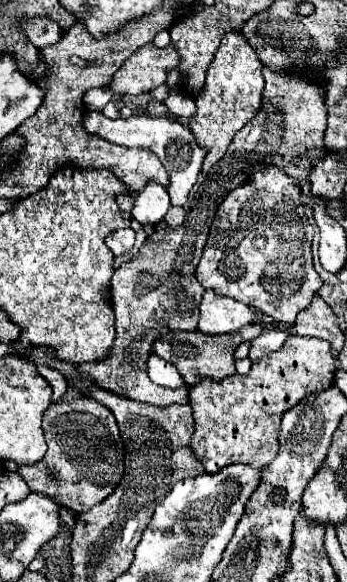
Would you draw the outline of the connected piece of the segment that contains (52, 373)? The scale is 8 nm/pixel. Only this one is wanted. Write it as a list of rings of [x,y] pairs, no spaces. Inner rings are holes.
[[[36,364],[38,372],[48,380],[49,384],[52,386],[52,402],[58,402],[66,390],[68,390],[68,382],[64,378],[64,374],[60,374],[55,368],[50,368],[50,366],[44,366]]]

